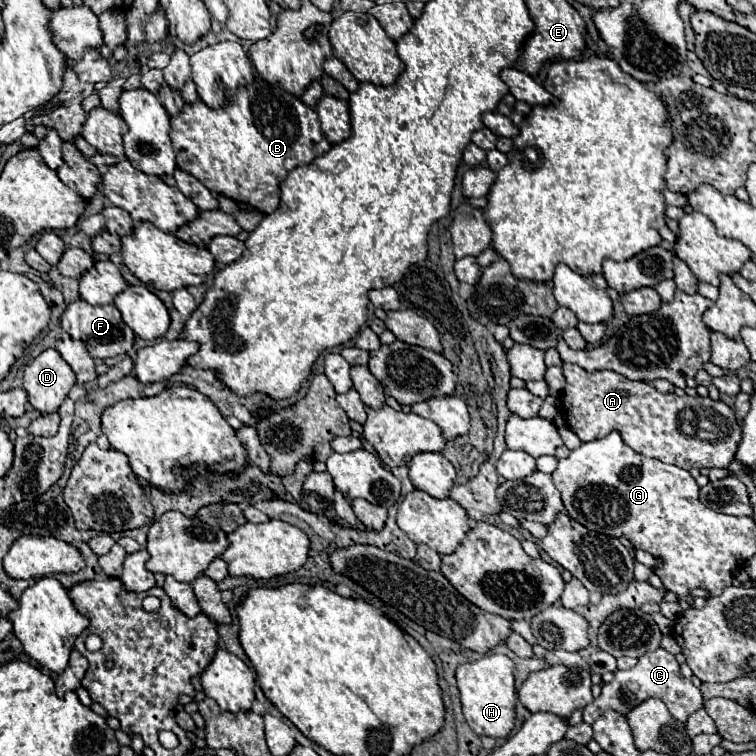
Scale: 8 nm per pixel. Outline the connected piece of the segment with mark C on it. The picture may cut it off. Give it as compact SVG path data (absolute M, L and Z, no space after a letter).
M658 648L654 652L646 652L644 656L638 658L638 664L626 672L616 672L614 674L614 680L612 682L606 682L602 684L602 694L584 708L584 720L588 724L592 724L604 710L616 710L618 714L628 714L636 704L640 704L642 700L646 698L660 698L670 714L680 720L680 722L686 722L686 718L696 712L700 706L702 706L702 692L682 676L680 672L680 664L676 662L676 656L670 654L668 650L664 648Z

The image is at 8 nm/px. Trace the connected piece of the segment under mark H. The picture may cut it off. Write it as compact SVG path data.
M490 654L476 662L460 664L456 670L458 690L462 698L462 712L468 726L478 736L508 738L516 722L516 688L514 688L514 662L504 654Z

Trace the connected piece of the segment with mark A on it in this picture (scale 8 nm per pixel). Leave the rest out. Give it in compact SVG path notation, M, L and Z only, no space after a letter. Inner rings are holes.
M564 364L566 388L560 394L562 412L582 442L600 440L618 430L624 442L650 458L678 468L726 468L736 454L742 428L728 404L696 396L662 394L650 382L628 380L612 370L588 372L576 364Z

